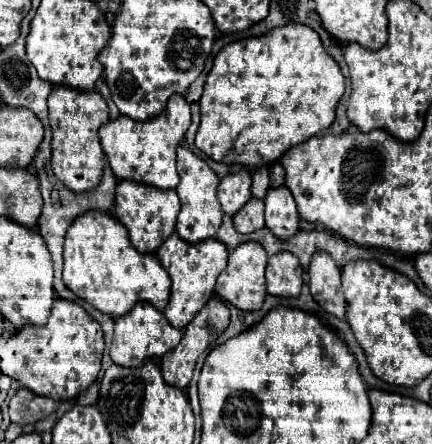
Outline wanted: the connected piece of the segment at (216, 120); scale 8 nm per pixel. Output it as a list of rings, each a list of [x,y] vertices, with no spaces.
[[[287,24],[259,38],[231,42],[217,54],[207,74],[195,144],[217,162],[269,166],[285,150],[327,130],[343,92],[345,78],[337,62],[325,54],[319,36],[309,26]]]

